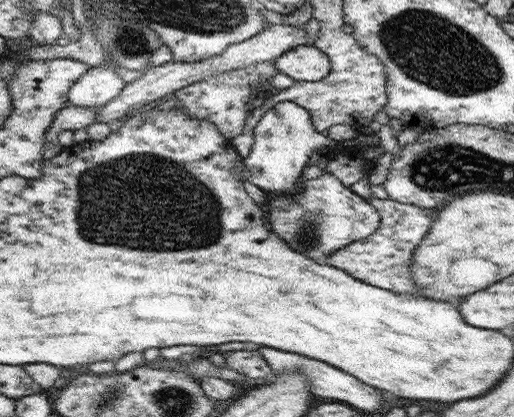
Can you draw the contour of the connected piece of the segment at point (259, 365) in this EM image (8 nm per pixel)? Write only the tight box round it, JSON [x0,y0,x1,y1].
[223,346,275,380]

